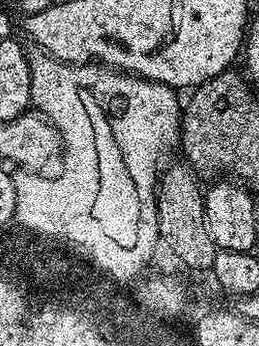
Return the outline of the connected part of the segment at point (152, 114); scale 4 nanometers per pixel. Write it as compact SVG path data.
M99 63L82 65L68 64L68 73L76 75L76 83L88 85L96 91L102 101L108 101L114 133L124 151L126 163L132 171L132 177L138 185L138 195L142 201L141 223L134 225L134 246L143 248L147 244L158 243L158 223L156 222L156 187L158 184L158 168L156 169L156 153L164 153L168 144L175 142L178 137L178 118L182 113L182 101L179 101L177 90L171 85L163 85L157 81L147 81L135 73L122 73Z

